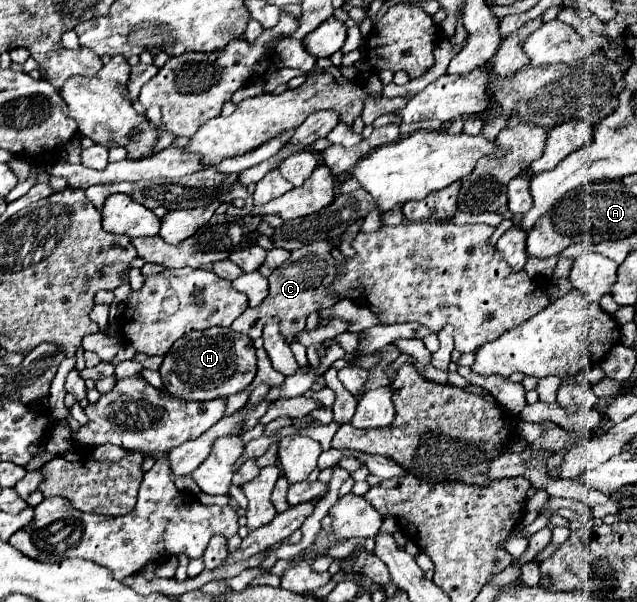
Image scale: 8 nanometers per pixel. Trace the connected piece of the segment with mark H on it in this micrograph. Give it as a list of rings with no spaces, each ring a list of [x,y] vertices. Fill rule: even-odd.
[[[212,327],[208,331],[194,331],[178,339],[172,351],[164,357],[160,367],[164,387],[174,397],[184,401],[212,401],[228,399],[246,389],[256,377],[256,349],[248,335],[240,335],[230,327]]]

